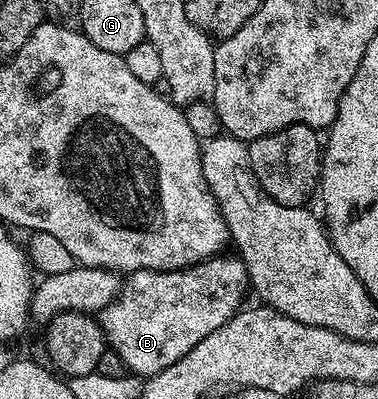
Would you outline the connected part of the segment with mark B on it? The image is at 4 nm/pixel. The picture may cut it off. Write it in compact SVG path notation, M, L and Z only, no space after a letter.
M221 254L211 256L209 260L202 260L191 264L188 268L178 268L169 272L158 270L138 270L127 273L120 292L98 314L100 329L104 331L107 347L126 362L129 373L140 378L147 378L166 370L166 366L174 366L178 358L190 354L206 334L218 330L233 314L242 307L240 299L244 296L244 288L249 287L248 272L244 268L244 261L239 255Z

